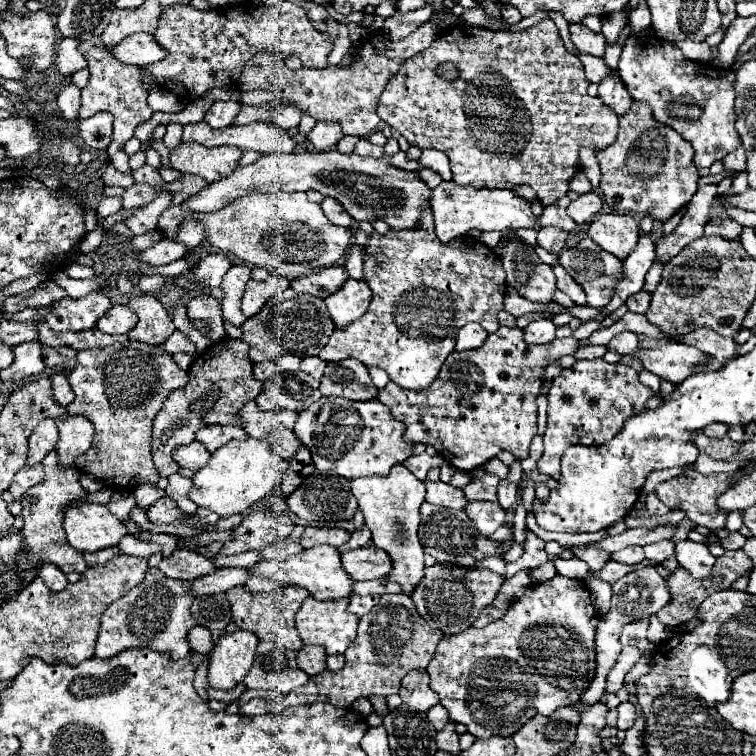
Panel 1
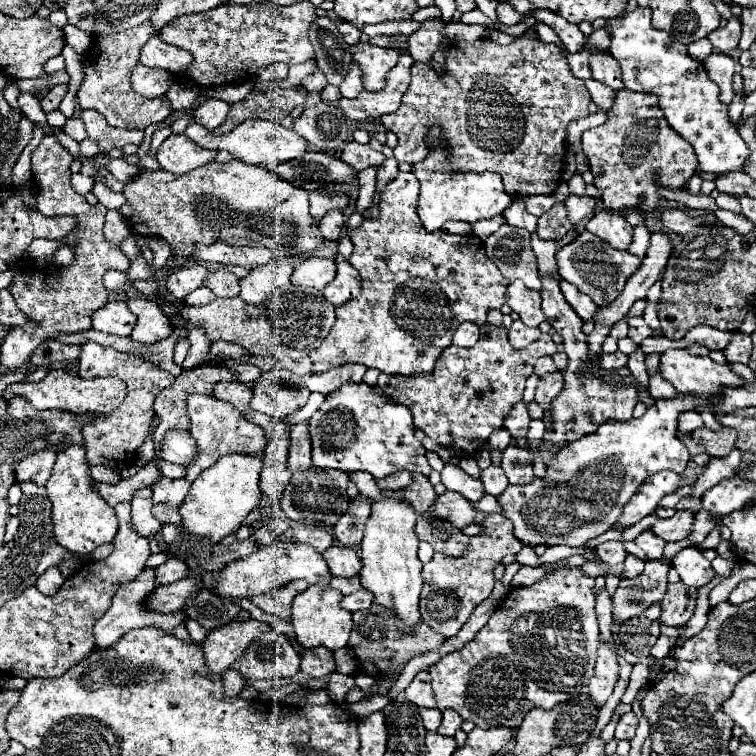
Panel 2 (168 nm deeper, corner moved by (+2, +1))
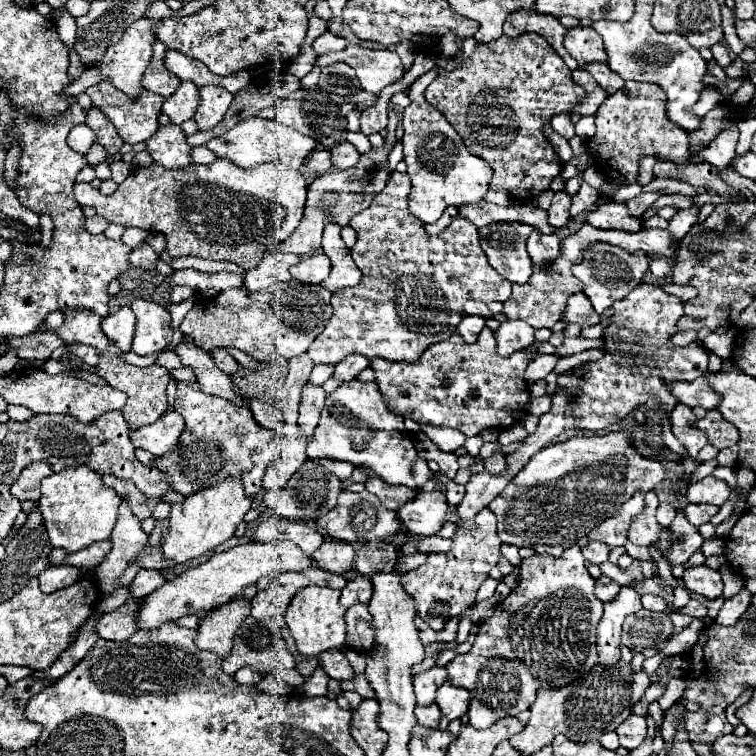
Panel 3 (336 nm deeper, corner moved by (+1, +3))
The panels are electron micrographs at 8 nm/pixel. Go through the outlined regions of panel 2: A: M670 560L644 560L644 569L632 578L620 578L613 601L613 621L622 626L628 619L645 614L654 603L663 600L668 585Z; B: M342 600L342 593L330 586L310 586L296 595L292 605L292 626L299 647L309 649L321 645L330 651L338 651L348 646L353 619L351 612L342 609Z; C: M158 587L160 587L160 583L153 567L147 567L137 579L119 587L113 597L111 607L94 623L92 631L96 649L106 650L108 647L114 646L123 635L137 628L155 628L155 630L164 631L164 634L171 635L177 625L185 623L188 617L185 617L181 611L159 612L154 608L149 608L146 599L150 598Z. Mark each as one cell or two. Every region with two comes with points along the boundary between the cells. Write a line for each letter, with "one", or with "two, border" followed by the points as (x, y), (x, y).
A: one
B: one
C: one

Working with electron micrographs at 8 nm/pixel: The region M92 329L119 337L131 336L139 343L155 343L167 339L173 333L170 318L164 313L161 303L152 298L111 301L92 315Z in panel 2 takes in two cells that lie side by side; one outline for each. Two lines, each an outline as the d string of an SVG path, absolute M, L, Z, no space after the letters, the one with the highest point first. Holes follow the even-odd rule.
M152 298L128 299L128 309L136 316L136 325L131 330L131 339L139 343L155 343L167 339L173 333L170 318L164 313L161 303Z
M111 301L92 315L92 329L119 337L130 336L136 316L125 301Z

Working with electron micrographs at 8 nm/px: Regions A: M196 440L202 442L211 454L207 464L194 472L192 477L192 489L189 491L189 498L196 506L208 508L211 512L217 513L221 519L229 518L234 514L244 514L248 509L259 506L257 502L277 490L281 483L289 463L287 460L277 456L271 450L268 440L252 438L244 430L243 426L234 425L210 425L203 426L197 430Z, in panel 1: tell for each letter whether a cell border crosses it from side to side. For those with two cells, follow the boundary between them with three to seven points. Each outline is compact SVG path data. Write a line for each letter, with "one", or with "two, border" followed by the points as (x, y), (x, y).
A: two, border (249, 437), (231, 439), (211, 454)

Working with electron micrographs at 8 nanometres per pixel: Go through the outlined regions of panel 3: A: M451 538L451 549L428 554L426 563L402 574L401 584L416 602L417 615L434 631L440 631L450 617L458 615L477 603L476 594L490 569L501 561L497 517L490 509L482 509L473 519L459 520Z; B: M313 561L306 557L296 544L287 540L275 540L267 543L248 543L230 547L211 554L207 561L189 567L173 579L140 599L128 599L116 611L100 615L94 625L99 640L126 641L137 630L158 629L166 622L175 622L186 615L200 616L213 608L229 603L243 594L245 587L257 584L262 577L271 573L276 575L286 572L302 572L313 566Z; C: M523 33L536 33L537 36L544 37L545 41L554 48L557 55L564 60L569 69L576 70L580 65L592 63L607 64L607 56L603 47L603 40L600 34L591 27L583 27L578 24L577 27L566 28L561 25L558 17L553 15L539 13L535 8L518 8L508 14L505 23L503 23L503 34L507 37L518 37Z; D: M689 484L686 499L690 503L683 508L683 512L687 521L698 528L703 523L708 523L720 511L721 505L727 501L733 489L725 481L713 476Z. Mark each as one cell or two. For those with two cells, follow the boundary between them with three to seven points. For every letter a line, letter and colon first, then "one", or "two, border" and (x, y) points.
A: one
B: two, border (140, 599), (136, 606), (134, 622), (137, 629)
C: two, border (567, 28), (563, 34), (563, 48), (578, 66)
D: two, border (690, 503), (710, 503), (716, 504), (719, 507)

